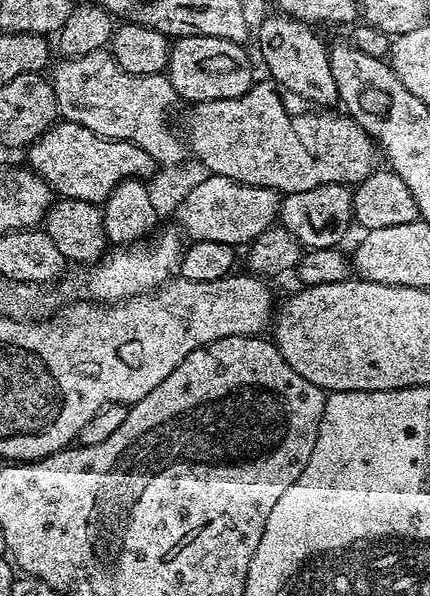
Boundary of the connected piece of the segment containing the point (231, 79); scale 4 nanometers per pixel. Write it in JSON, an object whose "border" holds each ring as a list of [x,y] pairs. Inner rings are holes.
{"border":[[[184,36],[170,43],[170,55],[165,73],[179,99],[186,104],[208,100],[239,98],[248,92],[256,81],[254,68],[246,55],[245,45],[232,40],[220,40],[216,36]]]}

